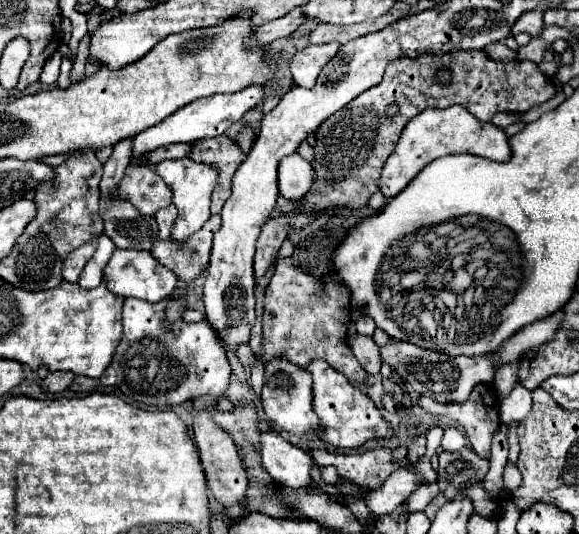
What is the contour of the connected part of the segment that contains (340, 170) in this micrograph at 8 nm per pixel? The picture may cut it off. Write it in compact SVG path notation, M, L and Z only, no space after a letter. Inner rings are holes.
M454 51L444 55L422 55L422 57L400 57L386 67L380 85L358 95L350 105L342 107L338 113L330 115L316 129L314 145L314 183L306 197L300 201L300 213L290 219L282 215L280 219L268 219L262 225L260 237L256 241L254 273L260 279L266 269L274 263L282 241L290 231L300 231L314 221L314 213L332 209L336 205L348 209L360 209L368 203L370 195L378 191L380 173L386 159L392 155L400 131L404 125L428 107L448 107L462 105L476 119L490 121L496 113L526 113L534 105L542 105L556 95L556 85L546 77L536 63L514 59L510 63L494 61L484 51ZM440 69L450 71L450 83L442 85L436 81ZM396 103L398 113L386 117L386 107Z

